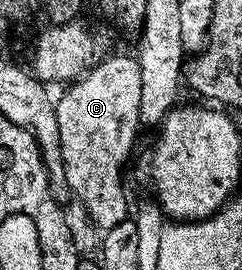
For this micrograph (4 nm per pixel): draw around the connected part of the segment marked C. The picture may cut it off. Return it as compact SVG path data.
M114 54L87 69L81 80L75 80L54 103L56 124L60 124L60 160L64 164L66 190L82 201L86 214L105 232L116 224L127 221L126 190L122 187L122 165L130 158L134 133L140 130L140 64L137 57Z

